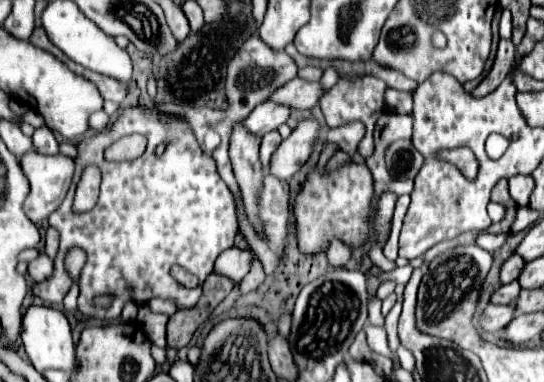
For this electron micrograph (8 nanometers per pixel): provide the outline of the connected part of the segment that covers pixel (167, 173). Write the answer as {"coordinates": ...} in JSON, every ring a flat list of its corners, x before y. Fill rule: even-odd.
{"coordinates":[[125,108,123,112,119,112,119,118,105,132,93,138,85,138,83,142,77,144,77,150,79,150,79,156,75,160,75,176,69,188,69,196,63,200,61,208,49,218,49,224,55,226,61,234,61,246,55,258,53,280,47,280,45,284,35,284,33,294,51,304,59,304,65,298,65,294,73,286,73,278,65,270,65,256,73,246,77,246,87,254,87,262,77,282,81,288,79,312,83,312,85,316,91,316,97,320,115,320,121,316,123,304,127,300,133,300,135,304,145,304,157,296,175,298,177,308,191,308,191,304,197,304,201,296,201,284,213,272,217,256,233,246,233,240,237,234,237,216,235,216,235,200,233,200,231,190,217,174,215,162,199,148,189,124,179,118,161,116,157,114,155,108,153,110],[129,134,143,134,147,138,147,150,143,152,143,156,131,162,107,162,103,156,107,146,111,146,113,142],[159,144,165,144,165,152,163,156,157,158,155,148],[89,164,95,164,101,170,101,194,99,194,95,208,91,208,89,212,77,214,73,210,73,200,75,200,75,190,77,190,75,182,81,180,81,174],[173,264,179,264,191,274,195,274,199,278,199,286,197,288,181,286,169,274,169,268],[95,296,113,296,113,304,109,308,99,308,95,306]]}

